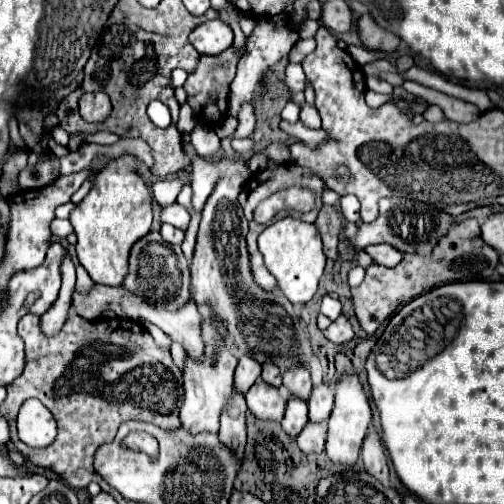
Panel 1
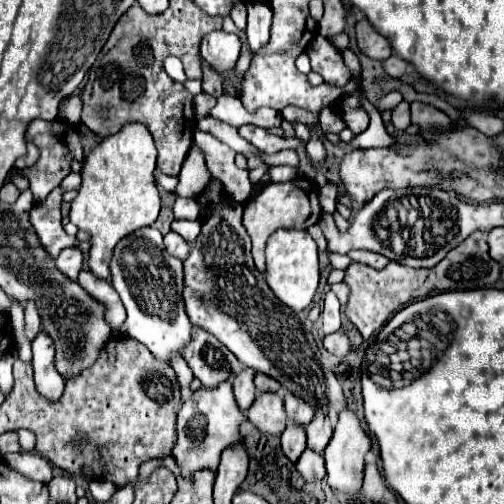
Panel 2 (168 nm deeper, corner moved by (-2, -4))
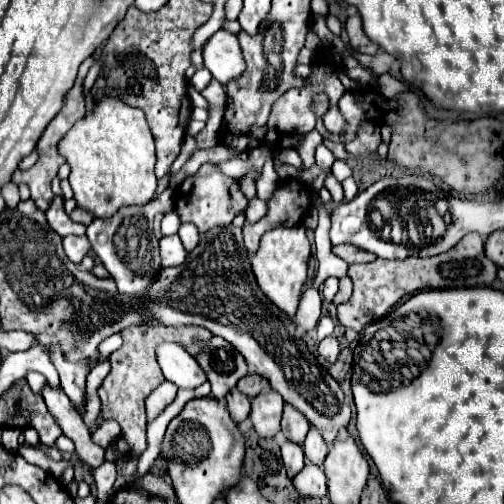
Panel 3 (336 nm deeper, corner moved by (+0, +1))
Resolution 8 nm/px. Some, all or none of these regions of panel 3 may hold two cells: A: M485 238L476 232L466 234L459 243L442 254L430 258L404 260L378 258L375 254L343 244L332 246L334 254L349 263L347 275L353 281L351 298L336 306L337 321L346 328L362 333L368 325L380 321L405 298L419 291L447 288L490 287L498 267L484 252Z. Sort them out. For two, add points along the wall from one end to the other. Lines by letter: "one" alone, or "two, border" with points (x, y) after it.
A: two, border (377, 257), (368, 262), (350, 264)

